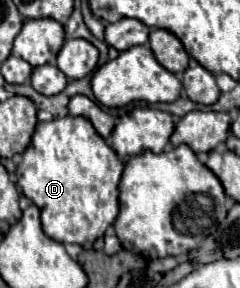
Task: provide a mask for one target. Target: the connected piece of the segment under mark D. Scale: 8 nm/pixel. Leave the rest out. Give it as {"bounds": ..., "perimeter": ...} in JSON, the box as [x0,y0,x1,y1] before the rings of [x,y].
{"bounds":[16,116,122,244],"perimeter":[[[64,116],[54,118],[50,122],[38,122],[36,132],[32,136],[30,146],[24,150],[22,160],[16,168],[18,184],[26,198],[30,198],[42,212],[42,230],[56,242],[66,244],[86,244],[94,242],[104,236],[106,228],[116,220],[118,216],[118,184],[122,176],[122,162],[118,160],[116,152],[106,144],[104,138],[100,138],[86,118],[76,116]]]}

